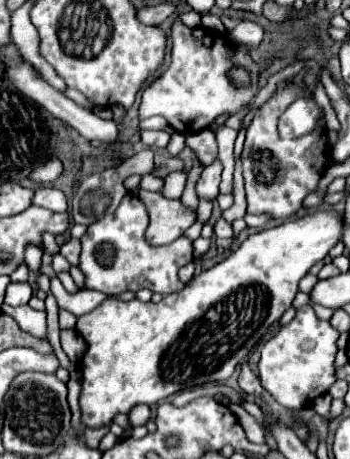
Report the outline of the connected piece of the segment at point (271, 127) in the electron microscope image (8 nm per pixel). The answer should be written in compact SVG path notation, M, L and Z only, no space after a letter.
M288 85L280 93L276 93L268 103L260 107L254 121L246 131L244 141L244 181L246 181L246 199L248 199L248 213L260 215L270 213L274 219L284 219L294 215L302 207L302 199L312 193L326 169L330 159L330 147L326 143L326 133L316 129L310 135L284 141L278 137L276 121L280 113L300 95L308 95L308 91Z

